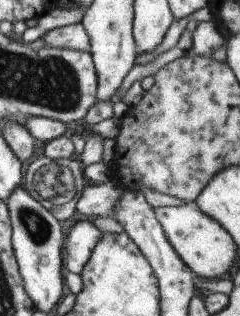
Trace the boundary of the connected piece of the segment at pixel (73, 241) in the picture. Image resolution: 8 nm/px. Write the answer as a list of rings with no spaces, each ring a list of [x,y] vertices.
[[[78,218],[66,240],[64,266],[74,274],[82,274],[84,265],[90,260],[92,250],[102,240],[103,233],[94,225],[94,219]]]

